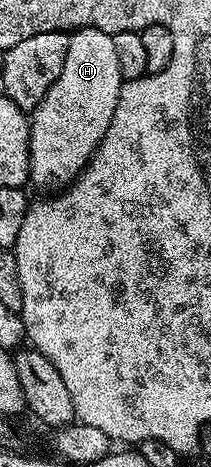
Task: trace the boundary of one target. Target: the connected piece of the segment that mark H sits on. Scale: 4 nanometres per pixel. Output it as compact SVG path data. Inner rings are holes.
M85 28L72 31L61 75L45 99L30 113L30 181L39 186L65 186L78 177L112 122L125 79L120 75L112 33Z

